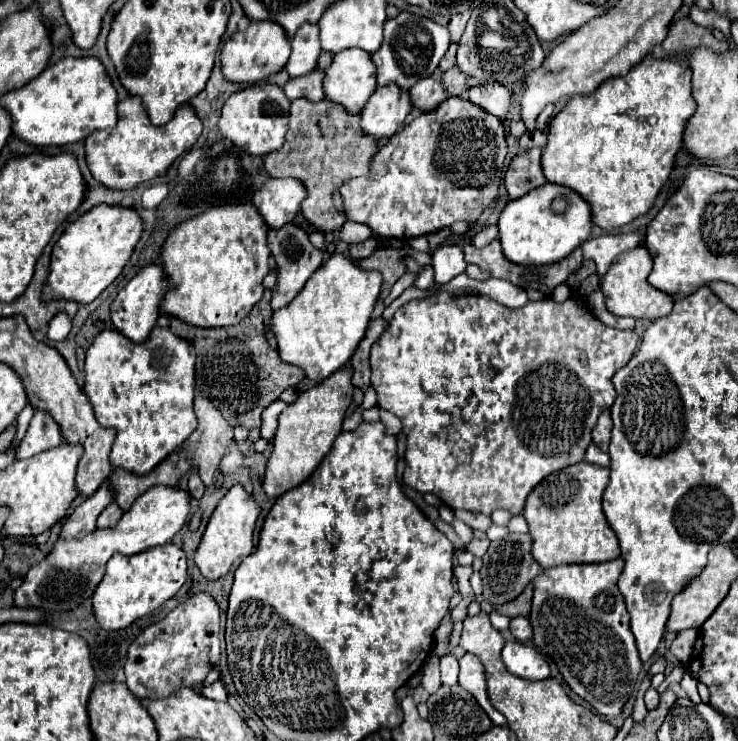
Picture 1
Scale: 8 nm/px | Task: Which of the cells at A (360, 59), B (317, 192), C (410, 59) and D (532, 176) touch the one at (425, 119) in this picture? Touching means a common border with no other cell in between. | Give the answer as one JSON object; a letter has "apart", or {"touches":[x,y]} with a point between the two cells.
{"A":"apart","B":{"touches":[362,174]},"C":"apart","D":{"touches":[503,175]}}

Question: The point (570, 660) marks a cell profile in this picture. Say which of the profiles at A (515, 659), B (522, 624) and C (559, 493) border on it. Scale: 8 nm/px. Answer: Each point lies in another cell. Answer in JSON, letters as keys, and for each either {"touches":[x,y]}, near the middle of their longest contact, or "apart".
{"A":{"touches":[540,652]},"B":{"touches":[531,626]},"C":{"touches":[580,563]}}

